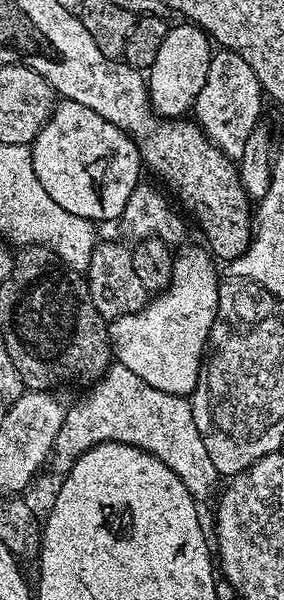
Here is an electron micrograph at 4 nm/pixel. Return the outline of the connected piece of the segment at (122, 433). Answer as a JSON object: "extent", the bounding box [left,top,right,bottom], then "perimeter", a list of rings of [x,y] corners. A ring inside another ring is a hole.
{"extent":[50,363,221,503],"perimeter":[[[118,363],[111,364],[88,389],[91,390],[87,397],[64,412],[61,431],[57,431],[55,446],[51,448],[50,468],[55,468],[59,475],[66,475],[73,463],[94,445],[110,441],[125,443],[161,459],[161,463],[189,487],[189,495],[193,495],[197,503],[216,500],[221,478],[217,467],[213,467],[213,459],[209,459],[209,451],[205,451],[205,443],[201,443],[201,431],[197,431],[197,423],[193,423],[193,411],[187,397],[157,391],[157,387],[149,387],[145,379]]]}

